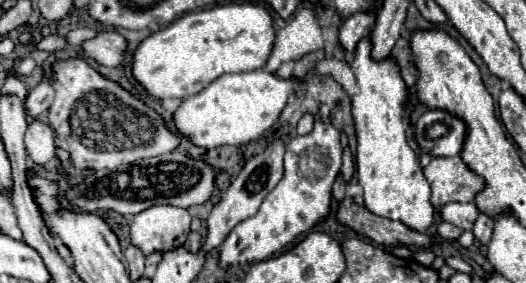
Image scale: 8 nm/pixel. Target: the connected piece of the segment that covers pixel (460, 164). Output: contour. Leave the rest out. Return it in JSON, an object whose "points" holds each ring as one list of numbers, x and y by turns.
{"points":[[461,156,433,158,423,174,431,186,431,204,435,208,443,208,449,202,471,202,485,184,465,166]]}

